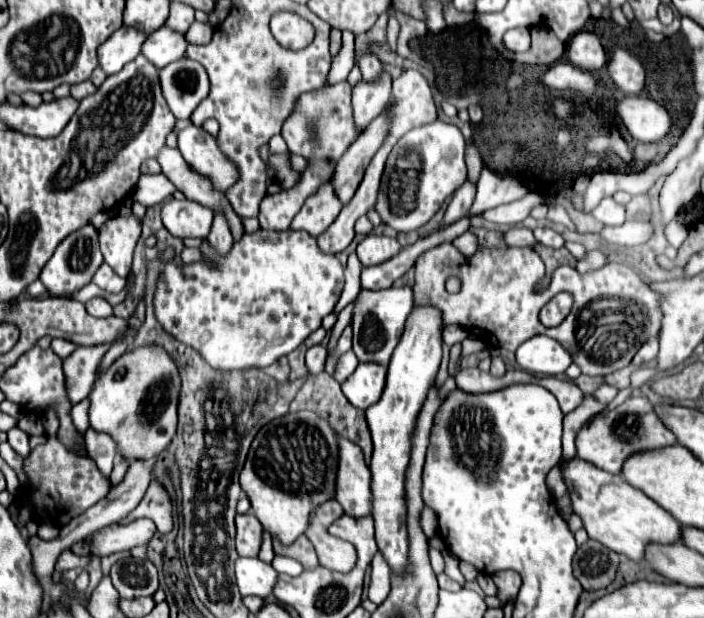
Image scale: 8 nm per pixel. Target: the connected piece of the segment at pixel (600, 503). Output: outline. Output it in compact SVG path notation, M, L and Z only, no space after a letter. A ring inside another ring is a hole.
M564 459L560 461L562 477L566 481L572 509L582 519L582 525L590 539L600 541L612 551L626 555L634 561L644 559L646 543L676 543L680 539L678 521L660 509L650 497L646 497L640 489L626 483L620 475L606 473L584 459Z

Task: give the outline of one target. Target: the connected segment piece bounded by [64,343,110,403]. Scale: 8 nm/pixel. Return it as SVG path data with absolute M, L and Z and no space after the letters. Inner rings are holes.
M110 343L78 347L70 357L64 359L64 371L68 383L66 389L68 389L68 399L72 399L72 403L80 403L80 399L92 391L98 365L108 349Z

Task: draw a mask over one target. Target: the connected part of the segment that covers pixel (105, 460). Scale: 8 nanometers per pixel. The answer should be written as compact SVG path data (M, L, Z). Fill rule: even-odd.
M92 427L86 431L86 451L96 461L104 475L110 475L116 459L116 443L108 433L98 433Z

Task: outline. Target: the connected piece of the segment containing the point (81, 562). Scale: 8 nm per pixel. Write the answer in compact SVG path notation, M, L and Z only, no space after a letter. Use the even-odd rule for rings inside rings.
M64 551L64 553L58 557L58 563L55 565L55 570L52 575L53 582L59 584L62 571L72 569L72 567L82 567L82 569L84 569L84 567L88 565L88 561L90 561L90 557L78 557L78 555L74 555L72 551Z

